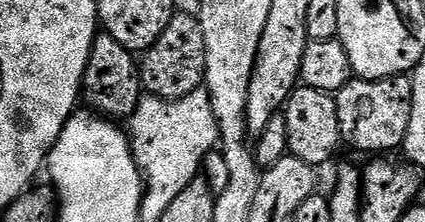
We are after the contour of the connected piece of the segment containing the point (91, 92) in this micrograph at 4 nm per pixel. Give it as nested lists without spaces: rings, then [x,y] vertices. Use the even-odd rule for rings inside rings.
[[[100,31],[95,35],[92,51],[86,64],[86,74],[82,80],[81,96],[95,114],[122,123],[133,116],[144,96],[142,70],[135,54],[129,53],[112,35]]]

